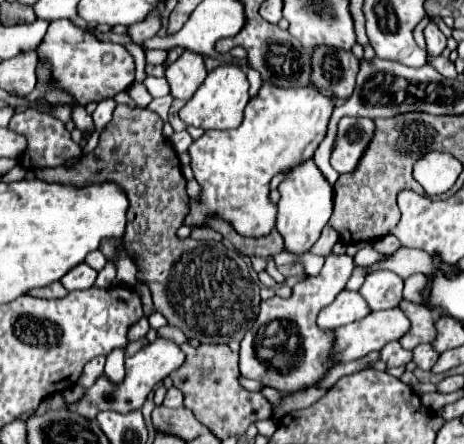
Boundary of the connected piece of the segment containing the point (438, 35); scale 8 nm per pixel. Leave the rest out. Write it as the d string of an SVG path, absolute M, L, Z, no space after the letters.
M433 19L425 27L425 41L427 41L427 51L431 55L441 55L441 51L445 49L445 35L441 33L441 29Z

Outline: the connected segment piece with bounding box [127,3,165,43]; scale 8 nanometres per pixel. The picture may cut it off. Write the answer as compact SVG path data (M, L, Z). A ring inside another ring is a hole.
M159 3L157 9L153 9L141 23L133 23L127 27L127 33L129 37L135 41L135 43L141 43L149 37L155 37L157 31L161 29L161 13L165 11L165 3Z

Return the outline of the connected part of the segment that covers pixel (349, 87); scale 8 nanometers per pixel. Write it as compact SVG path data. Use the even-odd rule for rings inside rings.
M317 45L311 53L311 85L331 91L337 99L347 99L355 87L357 63L351 51Z

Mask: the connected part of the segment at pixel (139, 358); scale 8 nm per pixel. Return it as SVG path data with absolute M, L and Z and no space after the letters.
M155 339L149 347L143 347L139 353L133 357L125 359L125 379L121 383L113 383L107 375L97 377L97 381L85 389L85 395L77 401L67 405L69 411L79 413L85 419L95 419L97 413L101 411L117 411L117 413L127 413L127 411L137 411L145 403L147 395L153 391L153 387L171 371L175 371L181 363L185 361L185 353L179 349L179 345L165 341L165 339Z

